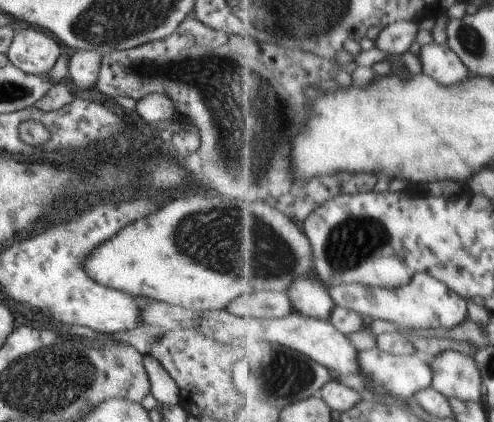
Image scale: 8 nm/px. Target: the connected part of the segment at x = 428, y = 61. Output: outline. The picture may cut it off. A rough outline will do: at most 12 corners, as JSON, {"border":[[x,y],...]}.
{"border":[[449,46],[421,47],[428,76],[444,84],[468,78],[468,68]]}

